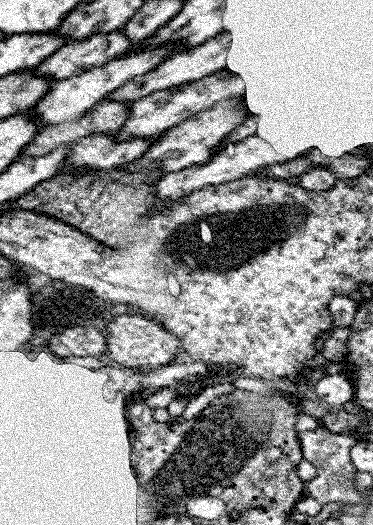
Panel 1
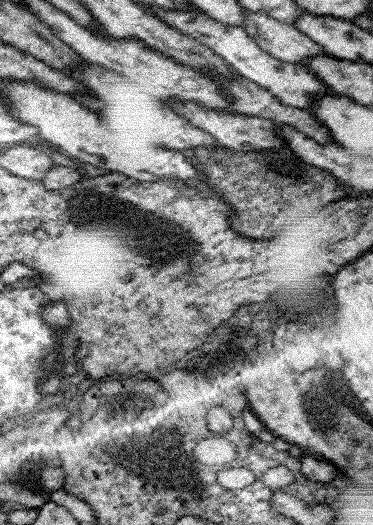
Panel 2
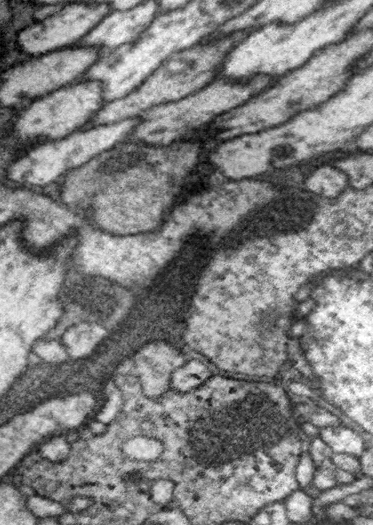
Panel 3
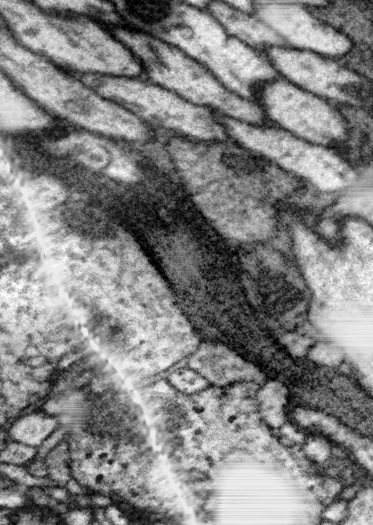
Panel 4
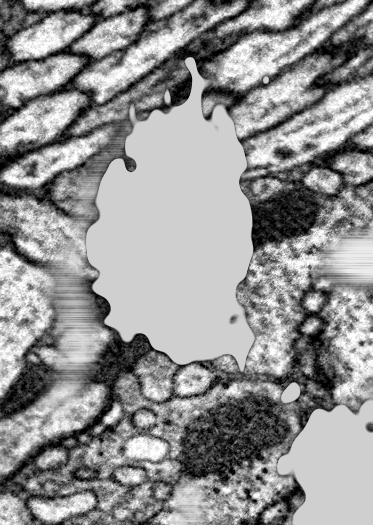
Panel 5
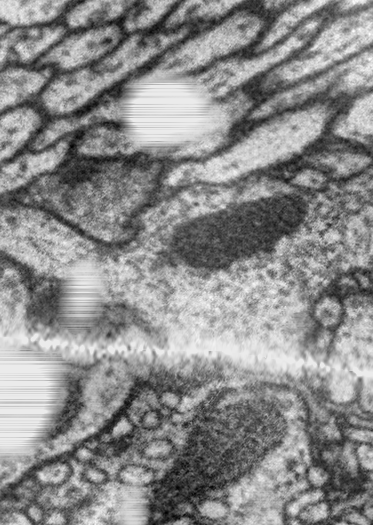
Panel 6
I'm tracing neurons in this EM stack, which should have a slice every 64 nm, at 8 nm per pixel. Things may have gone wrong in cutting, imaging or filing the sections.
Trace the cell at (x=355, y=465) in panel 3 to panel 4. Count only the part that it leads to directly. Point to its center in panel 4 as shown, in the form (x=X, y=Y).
(x=18, y=455)

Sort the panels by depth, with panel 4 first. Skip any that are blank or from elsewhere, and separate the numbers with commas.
4, 3, 5, 2, 6, 1

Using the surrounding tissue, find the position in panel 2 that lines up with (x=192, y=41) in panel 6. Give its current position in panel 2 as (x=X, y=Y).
(x=181, y=40)

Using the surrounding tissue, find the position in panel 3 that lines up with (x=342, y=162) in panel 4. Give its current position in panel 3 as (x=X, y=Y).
(x=34, y=154)

